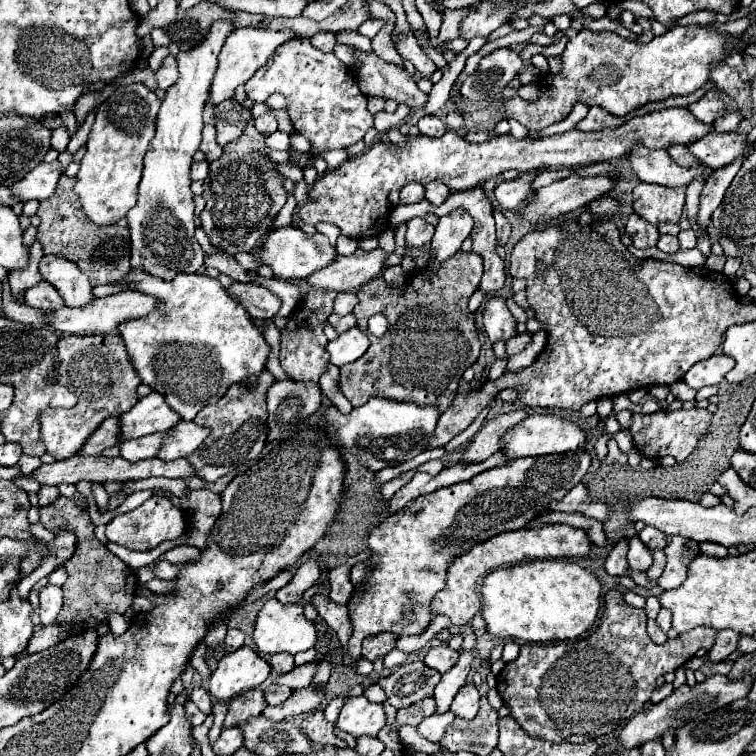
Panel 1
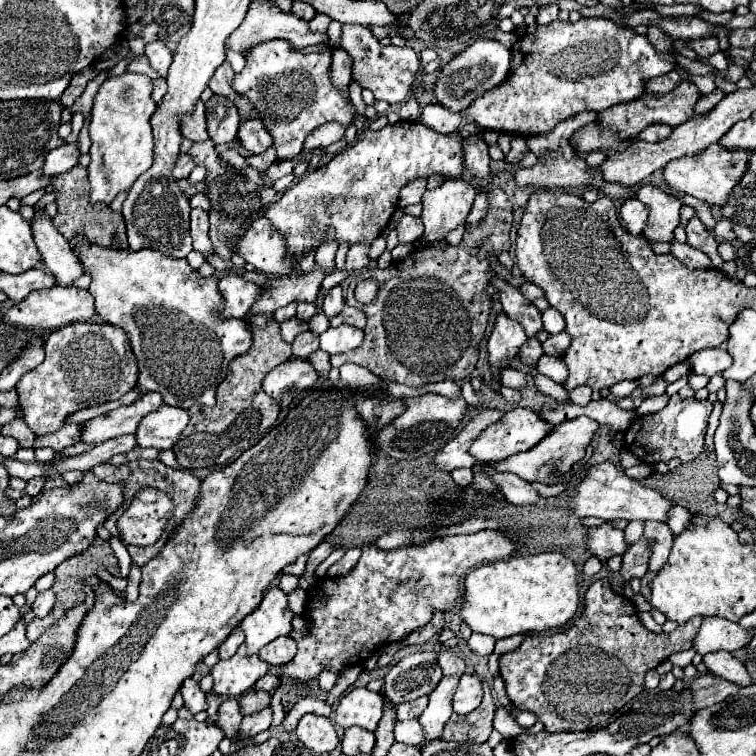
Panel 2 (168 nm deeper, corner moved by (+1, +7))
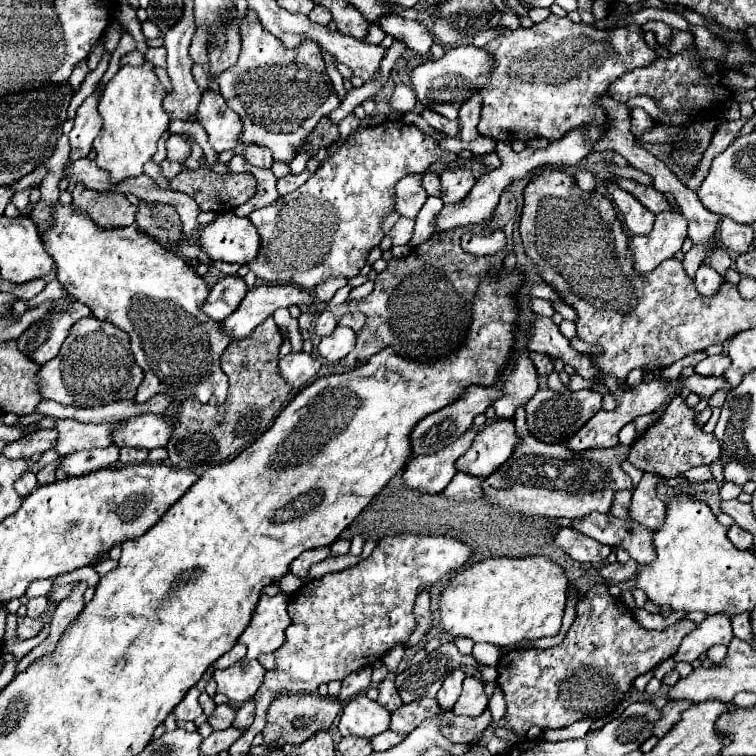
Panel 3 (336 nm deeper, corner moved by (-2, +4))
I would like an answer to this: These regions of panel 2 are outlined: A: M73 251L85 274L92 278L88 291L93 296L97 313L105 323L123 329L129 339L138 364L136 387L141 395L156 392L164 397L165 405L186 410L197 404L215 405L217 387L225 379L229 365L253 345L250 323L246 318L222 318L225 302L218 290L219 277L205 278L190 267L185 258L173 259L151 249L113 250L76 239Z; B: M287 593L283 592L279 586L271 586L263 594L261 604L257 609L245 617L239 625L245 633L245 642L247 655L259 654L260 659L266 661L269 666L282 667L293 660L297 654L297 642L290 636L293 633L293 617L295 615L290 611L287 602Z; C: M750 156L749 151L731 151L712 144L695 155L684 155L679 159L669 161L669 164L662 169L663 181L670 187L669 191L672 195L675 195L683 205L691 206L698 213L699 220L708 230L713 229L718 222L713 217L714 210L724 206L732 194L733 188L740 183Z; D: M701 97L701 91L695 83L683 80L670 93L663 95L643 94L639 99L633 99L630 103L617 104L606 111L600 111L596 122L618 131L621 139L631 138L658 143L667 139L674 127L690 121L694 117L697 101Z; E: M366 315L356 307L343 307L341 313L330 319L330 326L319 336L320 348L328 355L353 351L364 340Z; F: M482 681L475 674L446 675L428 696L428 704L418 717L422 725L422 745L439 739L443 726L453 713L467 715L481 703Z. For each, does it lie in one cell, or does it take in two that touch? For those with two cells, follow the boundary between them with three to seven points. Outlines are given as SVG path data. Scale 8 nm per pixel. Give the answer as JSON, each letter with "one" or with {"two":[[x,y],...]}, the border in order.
{"A":"one","B":{"two":[[289,636],[278,636],[265,644],[258,651],[259,653]]},"C":{"two":[[671,192],[690,194],[703,200],[714,209]]},"D":{"two":[[672,128],[664,124],[649,124],[636,138]]},"E":{"two":[[329,326],[338,326],[346,322],[363,330]]},"F":{"two":[[460,676],[451,701],[451,708],[454,712]]}}

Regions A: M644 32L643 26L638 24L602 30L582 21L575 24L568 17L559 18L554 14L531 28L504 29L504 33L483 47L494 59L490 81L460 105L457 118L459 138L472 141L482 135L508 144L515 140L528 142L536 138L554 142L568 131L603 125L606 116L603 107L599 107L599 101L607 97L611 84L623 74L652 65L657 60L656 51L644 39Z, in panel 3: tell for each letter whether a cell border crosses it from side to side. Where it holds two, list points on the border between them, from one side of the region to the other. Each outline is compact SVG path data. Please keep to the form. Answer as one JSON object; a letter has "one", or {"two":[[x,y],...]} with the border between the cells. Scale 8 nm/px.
{"A":{"two":[[479,91],[482,103],[476,128],[480,134]]}}

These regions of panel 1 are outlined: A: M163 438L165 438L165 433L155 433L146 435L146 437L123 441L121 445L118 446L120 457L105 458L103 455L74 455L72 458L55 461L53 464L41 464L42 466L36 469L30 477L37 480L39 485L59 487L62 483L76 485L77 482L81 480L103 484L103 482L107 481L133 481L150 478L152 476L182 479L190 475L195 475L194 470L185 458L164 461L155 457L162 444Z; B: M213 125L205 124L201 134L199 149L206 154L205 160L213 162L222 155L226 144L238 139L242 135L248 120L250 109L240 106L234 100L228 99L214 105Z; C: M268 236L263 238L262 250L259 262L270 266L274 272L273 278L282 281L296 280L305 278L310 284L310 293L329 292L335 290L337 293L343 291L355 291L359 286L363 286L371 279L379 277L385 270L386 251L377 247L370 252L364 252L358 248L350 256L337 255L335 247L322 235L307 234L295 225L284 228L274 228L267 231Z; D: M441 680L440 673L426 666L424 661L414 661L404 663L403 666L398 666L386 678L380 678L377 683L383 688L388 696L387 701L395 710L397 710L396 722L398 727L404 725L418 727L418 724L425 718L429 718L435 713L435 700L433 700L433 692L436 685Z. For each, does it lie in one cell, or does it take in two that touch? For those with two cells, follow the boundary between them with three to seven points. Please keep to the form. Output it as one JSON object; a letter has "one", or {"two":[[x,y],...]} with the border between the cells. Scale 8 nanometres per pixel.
{"A":{"two":[[118,457],[133,462],[155,457]]},"B":{"two":[[213,125],[216,131],[215,141],[222,147]]},"C":{"two":[[337,255],[327,265],[316,269],[305,278]]},"D":{"two":[[432,697],[424,697],[411,705],[397,710]]}}

